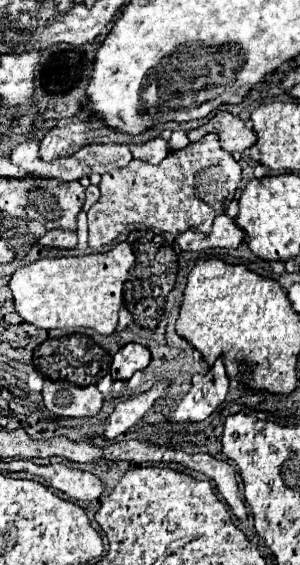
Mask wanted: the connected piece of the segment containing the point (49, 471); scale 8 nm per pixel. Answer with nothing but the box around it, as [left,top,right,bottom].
[17,459,104,502]

